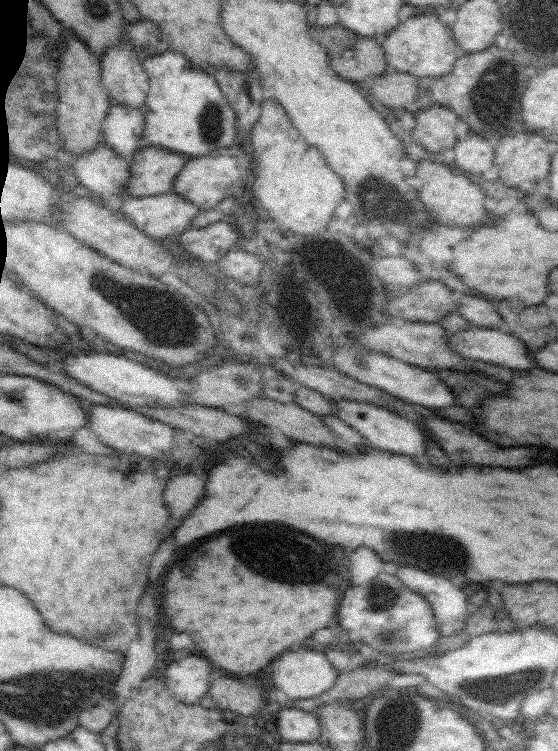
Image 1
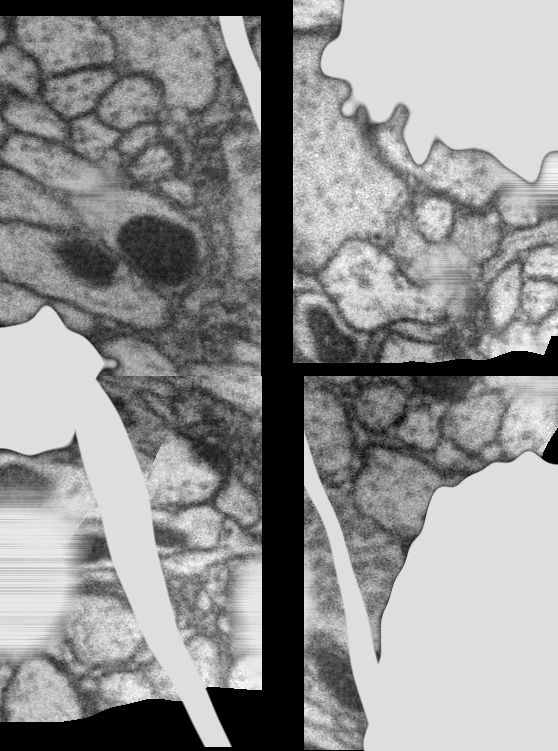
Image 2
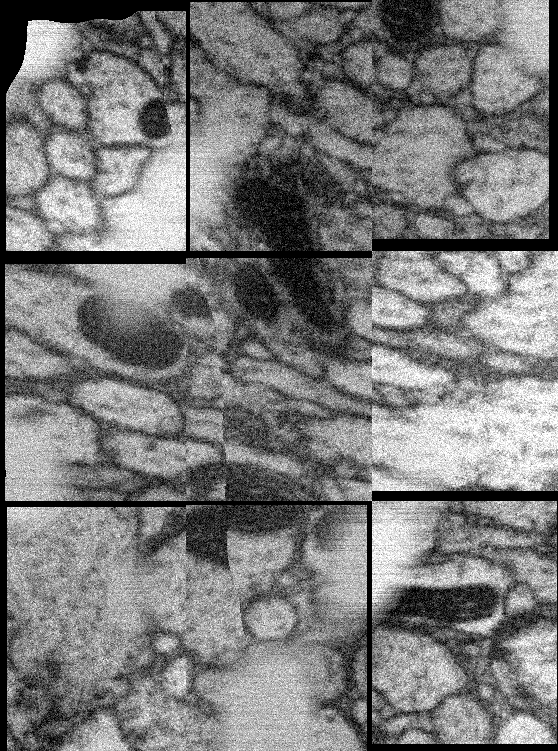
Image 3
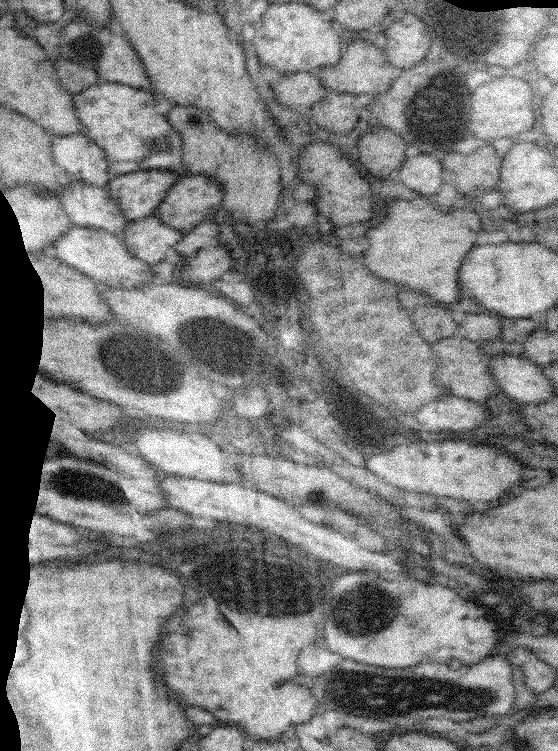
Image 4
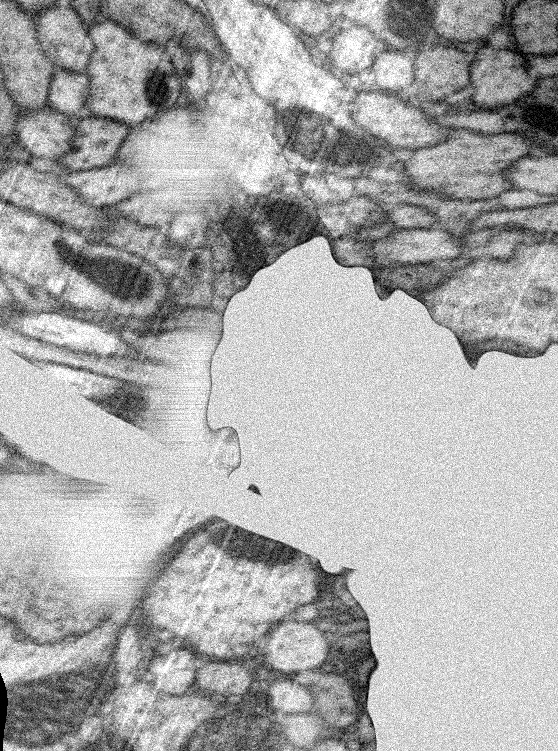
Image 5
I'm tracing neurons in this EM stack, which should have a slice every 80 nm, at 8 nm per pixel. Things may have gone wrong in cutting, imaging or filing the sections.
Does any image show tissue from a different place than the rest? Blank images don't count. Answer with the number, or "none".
none

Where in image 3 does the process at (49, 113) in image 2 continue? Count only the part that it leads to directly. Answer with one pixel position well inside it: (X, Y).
(69, 155)

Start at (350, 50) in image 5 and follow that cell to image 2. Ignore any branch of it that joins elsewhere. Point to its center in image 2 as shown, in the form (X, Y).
(379, 406)

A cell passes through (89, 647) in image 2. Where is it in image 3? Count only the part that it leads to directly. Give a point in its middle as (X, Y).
(413, 673)

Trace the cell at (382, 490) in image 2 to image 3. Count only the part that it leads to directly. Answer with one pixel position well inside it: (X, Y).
(413, 161)

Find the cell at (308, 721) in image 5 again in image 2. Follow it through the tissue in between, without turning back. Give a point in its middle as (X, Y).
(539, 297)

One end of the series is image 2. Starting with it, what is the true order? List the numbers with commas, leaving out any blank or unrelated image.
2, 4, 3, 1, 5

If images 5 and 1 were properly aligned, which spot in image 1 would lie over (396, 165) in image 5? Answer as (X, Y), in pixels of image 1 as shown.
(463, 248)

